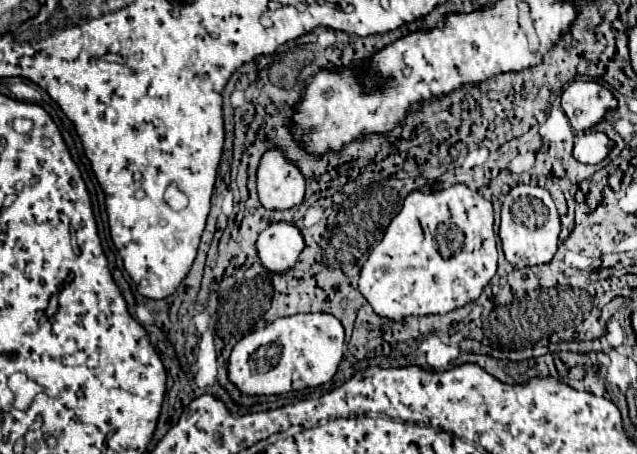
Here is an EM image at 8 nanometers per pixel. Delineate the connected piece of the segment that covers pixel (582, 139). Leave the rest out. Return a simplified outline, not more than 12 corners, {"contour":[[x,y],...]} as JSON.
{"contour":[[603,132],[575,138],[573,156],[583,164],[599,164],[613,148]]}

